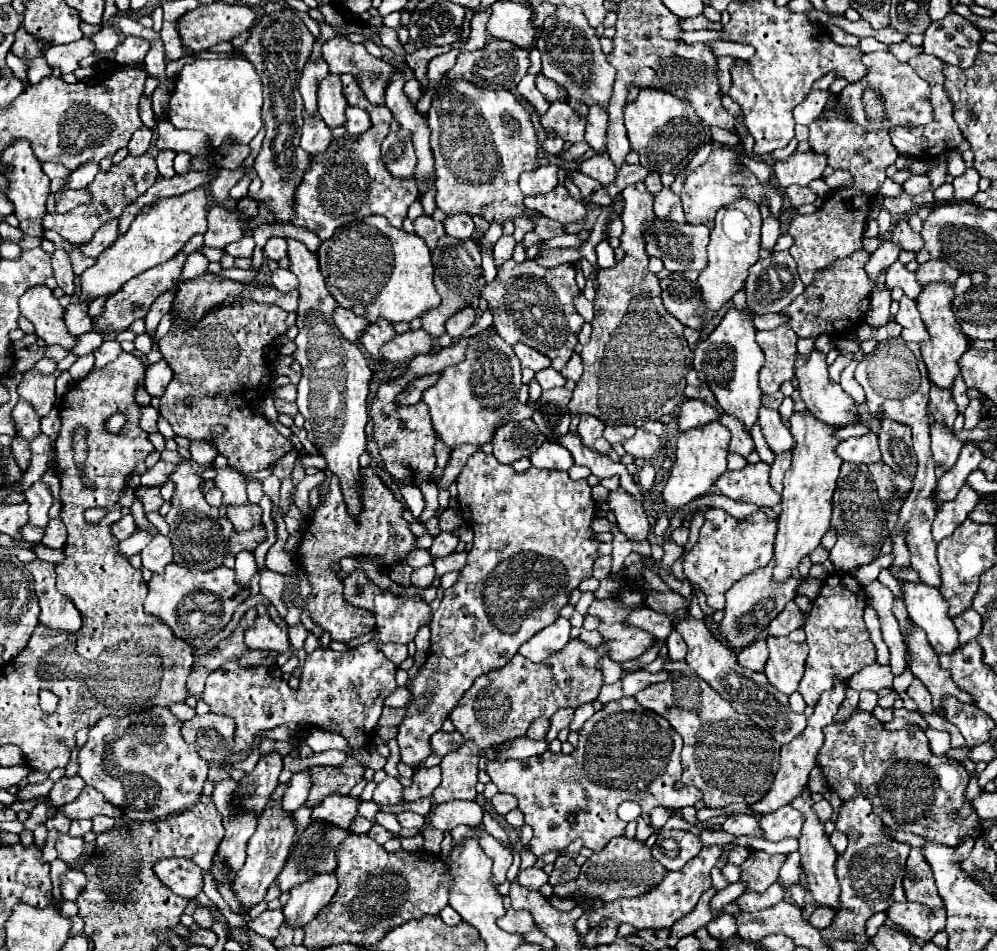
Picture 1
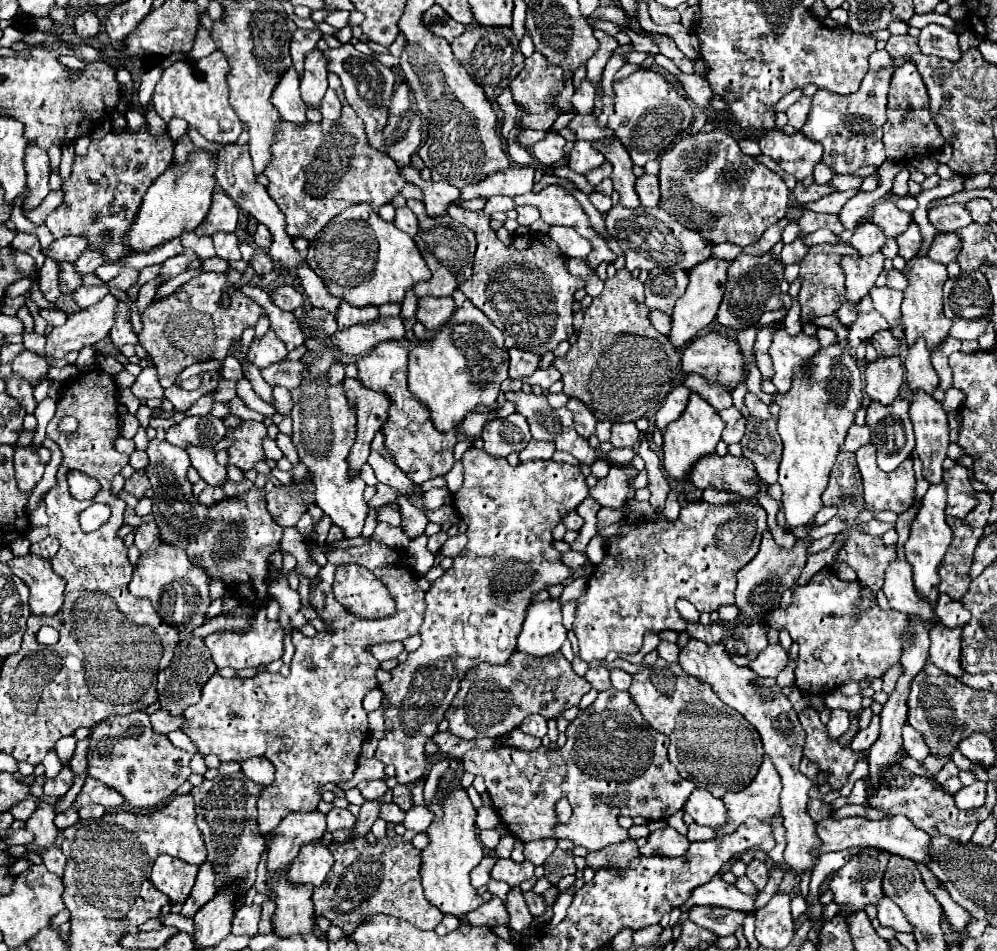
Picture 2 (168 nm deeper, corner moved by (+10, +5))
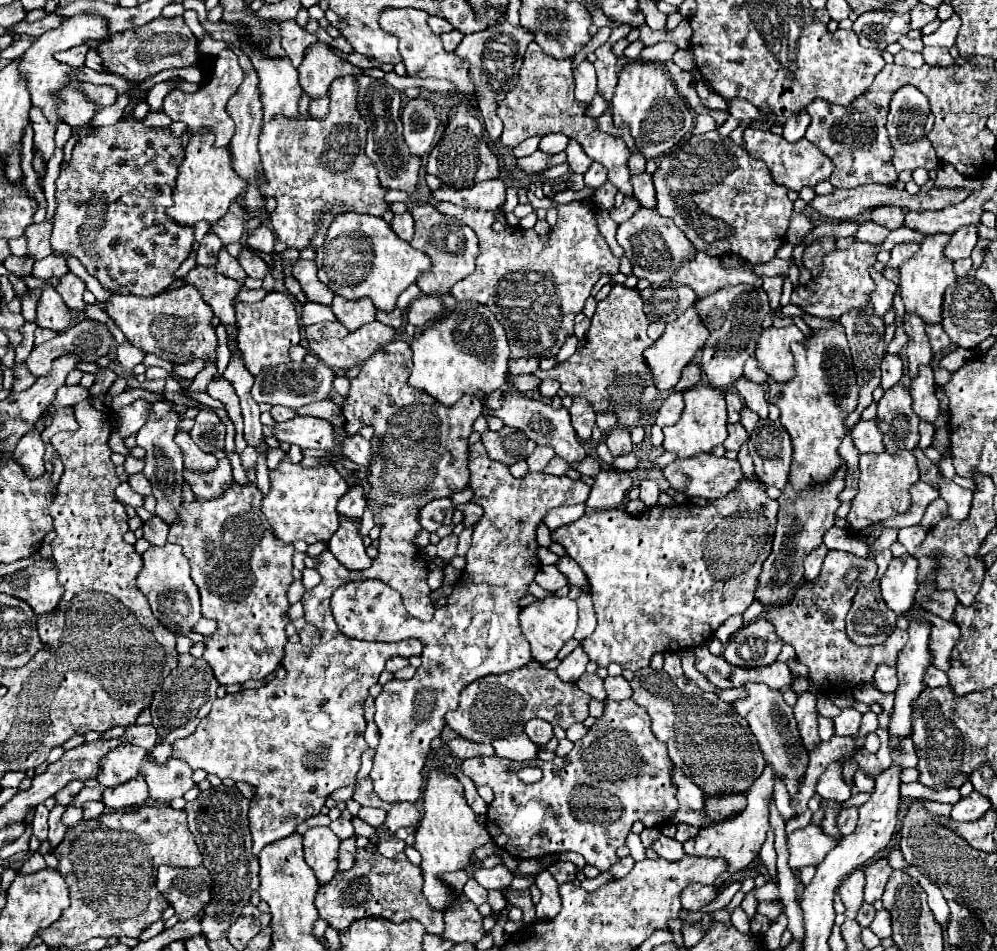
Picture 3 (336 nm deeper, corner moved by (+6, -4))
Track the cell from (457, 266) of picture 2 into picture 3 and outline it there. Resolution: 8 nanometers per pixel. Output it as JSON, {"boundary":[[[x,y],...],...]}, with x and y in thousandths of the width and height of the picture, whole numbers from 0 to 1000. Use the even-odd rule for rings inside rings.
{"boundary":[[[431,216],[413,218],[411,226],[415,228],[415,234],[417,234],[417,245],[415,245],[415,251],[411,253],[411,258],[415,262],[425,264],[433,272],[433,283],[429,287],[421,289],[417,300],[421,302],[421,306],[425,310],[443,314],[445,310],[451,308],[451,304],[455,302],[457,295],[467,293],[477,283],[477,268],[481,266],[477,245],[469,237],[461,234],[455,228],[443,226],[441,222],[437,222],[437,218],[431,218]]]}

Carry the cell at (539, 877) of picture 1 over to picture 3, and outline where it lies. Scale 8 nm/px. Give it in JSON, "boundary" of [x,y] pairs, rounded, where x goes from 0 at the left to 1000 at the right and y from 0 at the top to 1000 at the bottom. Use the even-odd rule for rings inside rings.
{"boundary":[[[497,910],[497,912],[493,912],[493,914],[479,914],[479,916],[475,918],[475,924],[477,924],[485,935],[499,935],[499,937],[504,937],[504,935],[508,935],[508,933],[514,928],[516,920],[514,920],[514,916],[510,916],[510,912]]]}

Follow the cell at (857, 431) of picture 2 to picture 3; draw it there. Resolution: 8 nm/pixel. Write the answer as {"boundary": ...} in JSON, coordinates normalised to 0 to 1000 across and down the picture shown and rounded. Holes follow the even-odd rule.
{"boundary":[[[879,441],[875,443],[861,443],[855,451],[855,466],[863,476],[883,476],[887,474],[885,468],[885,455],[879,447]]]}

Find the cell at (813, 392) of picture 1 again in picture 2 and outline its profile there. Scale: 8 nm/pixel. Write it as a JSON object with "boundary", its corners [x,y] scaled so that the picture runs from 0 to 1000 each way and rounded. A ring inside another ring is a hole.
{"boundary":[[[786,339],[776,341],[778,349],[774,351],[772,376],[776,383],[774,402],[780,412],[790,412],[794,406],[794,393],[798,385],[808,385],[810,379],[820,370],[820,355],[810,353],[806,349],[792,353],[786,345]]]}

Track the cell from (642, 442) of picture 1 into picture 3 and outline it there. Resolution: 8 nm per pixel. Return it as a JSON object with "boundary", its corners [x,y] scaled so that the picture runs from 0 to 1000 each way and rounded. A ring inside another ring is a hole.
{"boundary":[[[624,449],[614,451],[612,457],[608,460],[608,466],[610,466],[610,472],[612,472],[612,476],[614,476],[616,481],[630,478],[630,476],[636,472],[632,453],[630,453],[630,451],[624,451]]]}

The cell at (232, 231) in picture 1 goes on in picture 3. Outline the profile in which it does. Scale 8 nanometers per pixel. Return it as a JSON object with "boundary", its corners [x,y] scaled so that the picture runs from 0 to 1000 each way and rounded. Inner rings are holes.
{"boundary":[[[235,211],[231,216],[229,224],[217,237],[211,239],[211,245],[219,247],[225,258],[239,256],[243,251],[243,247],[245,247],[245,222],[243,222],[243,216],[239,211]]]}

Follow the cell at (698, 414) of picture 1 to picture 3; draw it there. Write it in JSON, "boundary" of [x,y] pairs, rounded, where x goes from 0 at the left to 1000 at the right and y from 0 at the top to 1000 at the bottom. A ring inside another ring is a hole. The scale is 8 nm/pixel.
{"boundary":[[[678,411],[664,424],[660,438],[658,438],[658,447],[668,449],[668,447],[674,447],[674,445],[680,445],[684,430],[686,430],[686,420],[684,420],[684,413]]]}

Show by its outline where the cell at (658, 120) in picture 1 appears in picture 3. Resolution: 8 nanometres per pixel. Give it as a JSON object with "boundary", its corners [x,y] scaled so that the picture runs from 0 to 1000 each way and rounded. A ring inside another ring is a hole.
{"boundary":[[[632,66],[620,79],[616,98],[616,131],[628,131],[636,144],[636,157],[646,163],[648,169],[658,169],[670,161],[696,131],[694,117],[686,102],[678,96],[672,79],[658,66]]]}

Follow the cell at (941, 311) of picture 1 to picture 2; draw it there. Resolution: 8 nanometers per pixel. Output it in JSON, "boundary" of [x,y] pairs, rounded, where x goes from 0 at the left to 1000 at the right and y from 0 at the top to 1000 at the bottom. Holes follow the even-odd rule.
{"boundary":[[[919,267],[909,275],[909,282],[905,286],[911,292],[911,303],[907,305],[907,318],[905,318],[905,339],[907,339],[909,360],[911,364],[915,364],[915,360],[919,360],[919,355],[925,353],[931,360],[931,366],[937,368],[941,362],[947,360],[953,347],[953,336],[945,328],[945,301],[951,294],[949,280],[933,273],[927,267]]]}

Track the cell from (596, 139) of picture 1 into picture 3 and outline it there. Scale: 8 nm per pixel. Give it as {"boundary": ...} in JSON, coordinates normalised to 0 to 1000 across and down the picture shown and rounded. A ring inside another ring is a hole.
{"boundary":[[[584,64],[580,68],[580,73],[576,75],[576,85],[578,85],[578,104],[582,108],[592,110],[594,104],[598,102],[600,94],[598,94],[598,75],[596,68],[590,64]]]}

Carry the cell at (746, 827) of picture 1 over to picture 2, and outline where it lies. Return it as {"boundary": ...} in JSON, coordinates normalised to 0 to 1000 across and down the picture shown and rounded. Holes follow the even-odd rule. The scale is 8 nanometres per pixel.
{"boundary":[[[698,829],[690,837],[690,843],[686,845],[686,854],[692,856],[698,866],[712,869],[712,871],[726,866],[726,860],[728,860],[724,841],[716,839],[710,831],[704,831],[704,829]]]}

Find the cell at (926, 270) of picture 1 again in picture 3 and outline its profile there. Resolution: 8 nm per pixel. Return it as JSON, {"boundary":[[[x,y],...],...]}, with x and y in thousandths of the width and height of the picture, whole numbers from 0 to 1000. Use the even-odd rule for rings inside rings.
{"boundary":[[[963,239],[963,243],[957,243],[953,247],[953,253],[947,262],[947,268],[951,274],[961,274],[961,272],[967,272],[967,270],[973,270],[975,262],[979,260],[979,253],[981,253],[981,245],[979,245],[979,239]]]}

